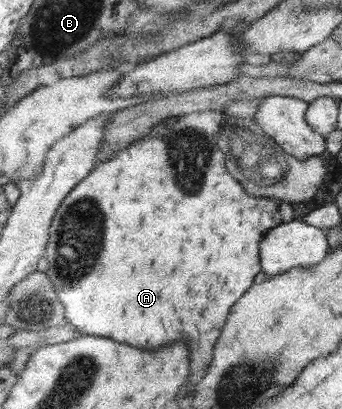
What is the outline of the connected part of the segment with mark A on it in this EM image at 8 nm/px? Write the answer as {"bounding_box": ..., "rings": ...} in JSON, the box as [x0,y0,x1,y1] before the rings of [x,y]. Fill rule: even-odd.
{"bounding_box":[50,109,296,382],"rings":[[[224,109],[194,111],[162,121],[158,127],[154,127],[154,131],[150,135],[144,139],[138,139],[136,143],[132,143],[132,146],[120,151],[117,158],[101,162],[62,204],[54,219],[51,231],[50,260],[52,260],[52,270],[50,270],[50,277],[54,279],[56,289],[60,290],[60,299],[68,307],[68,322],[74,323],[82,331],[82,334],[108,336],[108,338],[116,338],[120,342],[130,342],[130,344],[134,340],[134,346],[150,346],[144,350],[158,350],[158,346],[168,346],[174,340],[188,338],[194,346],[192,348],[194,350],[194,378],[192,378],[192,382],[200,382],[206,376],[210,362],[214,358],[216,342],[220,340],[222,330],[225,329],[234,306],[256,284],[256,276],[264,271],[262,242],[270,230],[296,220],[296,208],[294,208],[293,202],[278,197],[268,198],[250,194],[244,183],[232,176],[228,165],[229,156],[218,143],[228,116]]]}

